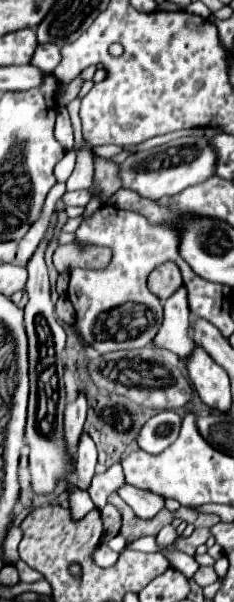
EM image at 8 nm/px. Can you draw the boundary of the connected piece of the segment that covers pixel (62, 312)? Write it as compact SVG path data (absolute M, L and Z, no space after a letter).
M59 296L55 305L55 312L58 320L73 325L75 323L75 310L69 300L65 296Z

